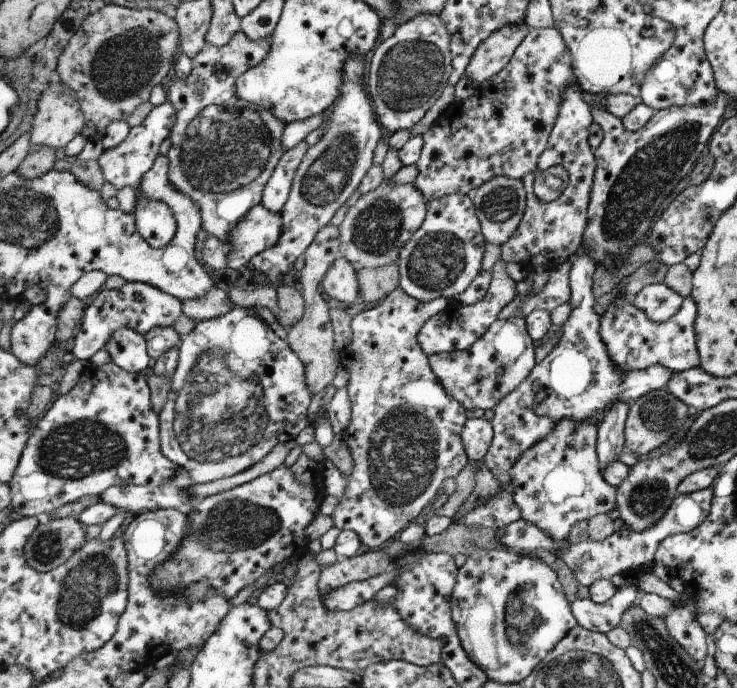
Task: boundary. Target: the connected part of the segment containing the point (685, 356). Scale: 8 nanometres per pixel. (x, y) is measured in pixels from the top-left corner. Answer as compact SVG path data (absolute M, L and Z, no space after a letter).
M689 297L682 300L678 312L670 319L655 323L641 309L633 305L618 306L611 303L601 318L601 337L607 344L616 367L621 371L640 370L652 365L663 366L671 373L679 373L699 367L698 353L694 344L694 319L696 307Z

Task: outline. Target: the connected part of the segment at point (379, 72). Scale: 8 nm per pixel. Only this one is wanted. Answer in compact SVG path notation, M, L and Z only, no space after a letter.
M419 14L396 27L395 32L373 50L368 72L368 89L375 102L375 114L383 128L393 134L398 130L411 130L426 118L427 112L439 102L445 88L451 84L454 57L450 49L451 32L439 14Z

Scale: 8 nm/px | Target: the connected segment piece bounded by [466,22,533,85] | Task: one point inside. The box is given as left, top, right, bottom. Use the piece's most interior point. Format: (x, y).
(495, 53)

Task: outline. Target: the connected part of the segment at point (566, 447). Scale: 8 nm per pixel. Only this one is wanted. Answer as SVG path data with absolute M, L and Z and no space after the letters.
M564 419L550 436L524 453L512 469L515 503L522 510L522 517L551 536L555 553L570 548L568 539L575 524L599 514L616 512L617 490L602 472L598 458L598 426L570 419Z

